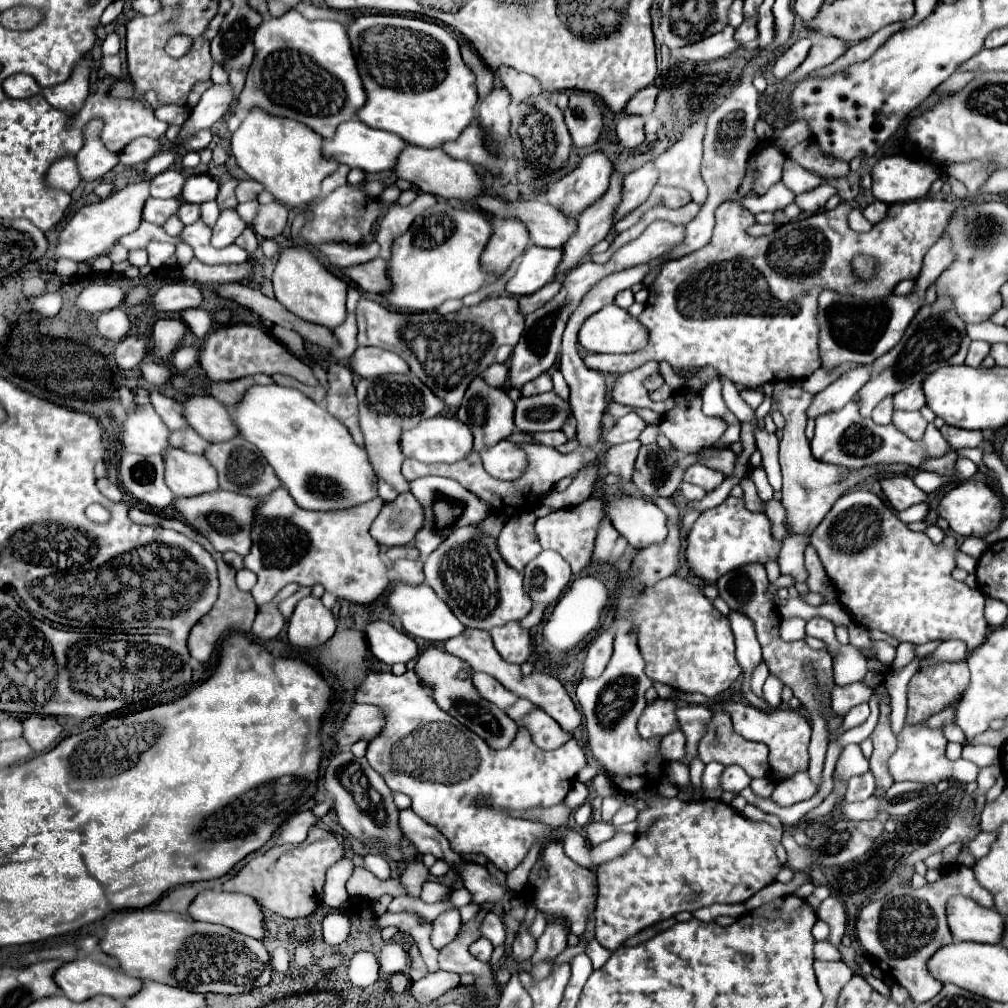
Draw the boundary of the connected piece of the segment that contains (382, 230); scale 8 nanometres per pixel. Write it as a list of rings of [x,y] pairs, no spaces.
[[[419,193],[417,199],[413,203],[409,203],[407,207],[401,207],[397,203],[393,203],[389,207],[387,215],[383,215],[383,219],[379,220],[376,232],[376,241],[381,245],[381,257],[385,261],[389,259],[389,249],[391,249],[391,243],[395,241],[395,237],[403,235],[415,221],[415,217],[421,215],[427,207],[433,207],[435,203],[437,203],[437,199],[433,195]]]

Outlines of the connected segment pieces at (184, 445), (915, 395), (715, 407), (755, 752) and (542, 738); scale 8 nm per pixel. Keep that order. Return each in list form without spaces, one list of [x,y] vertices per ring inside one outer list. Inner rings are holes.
[[[185,427],[183,431],[175,431],[169,435],[169,445],[179,447],[179,449],[189,451],[189,453],[203,453],[205,447],[209,445],[209,441],[199,437],[191,427]]]
[[[913,383],[911,387],[899,391],[893,397],[893,409],[895,411],[917,411],[925,405],[925,395],[921,389],[921,383]]]
[[[721,381],[707,383],[707,387],[701,391],[701,399],[703,399],[703,413],[705,415],[723,417],[727,423],[739,423],[737,417],[725,407],[725,401],[721,397]]]
[[[715,713],[711,723],[709,723],[709,727],[707,727],[705,737],[699,741],[699,757],[701,757],[703,763],[717,761],[717,763],[723,763],[723,765],[741,765],[745,769],[745,773],[749,777],[753,777],[753,779],[769,775],[767,755],[769,755],[769,749],[763,743],[747,741],[747,739],[743,739],[741,735],[737,735],[733,731],[731,719],[729,719],[727,713]]]
[[[531,711],[521,719],[521,723],[531,731],[533,743],[541,749],[557,749],[573,739],[573,733],[563,731],[545,711]]]

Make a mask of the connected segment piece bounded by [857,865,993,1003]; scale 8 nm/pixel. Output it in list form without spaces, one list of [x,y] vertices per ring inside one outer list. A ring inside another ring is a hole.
[[[951,865],[949,873],[943,873],[939,881],[927,883],[921,889],[913,889],[909,883],[899,885],[885,897],[865,905],[857,917],[857,937],[869,959],[885,971],[887,977],[903,985],[915,1003],[933,999],[941,991],[941,983],[935,981],[925,963],[941,947],[953,943],[953,937],[945,919],[945,903],[953,895],[965,895],[975,899],[979,905],[993,907],[993,897],[979,885],[973,869],[963,865]]]

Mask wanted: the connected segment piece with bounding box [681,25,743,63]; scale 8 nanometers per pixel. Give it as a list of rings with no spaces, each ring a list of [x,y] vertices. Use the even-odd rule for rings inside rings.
[[[727,25],[723,31],[683,47],[681,53],[689,61],[699,63],[699,61],[713,61],[713,59],[729,57],[729,53],[733,53],[733,51],[737,51],[741,47],[743,47],[741,43],[735,43],[735,29],[731,25]]]

